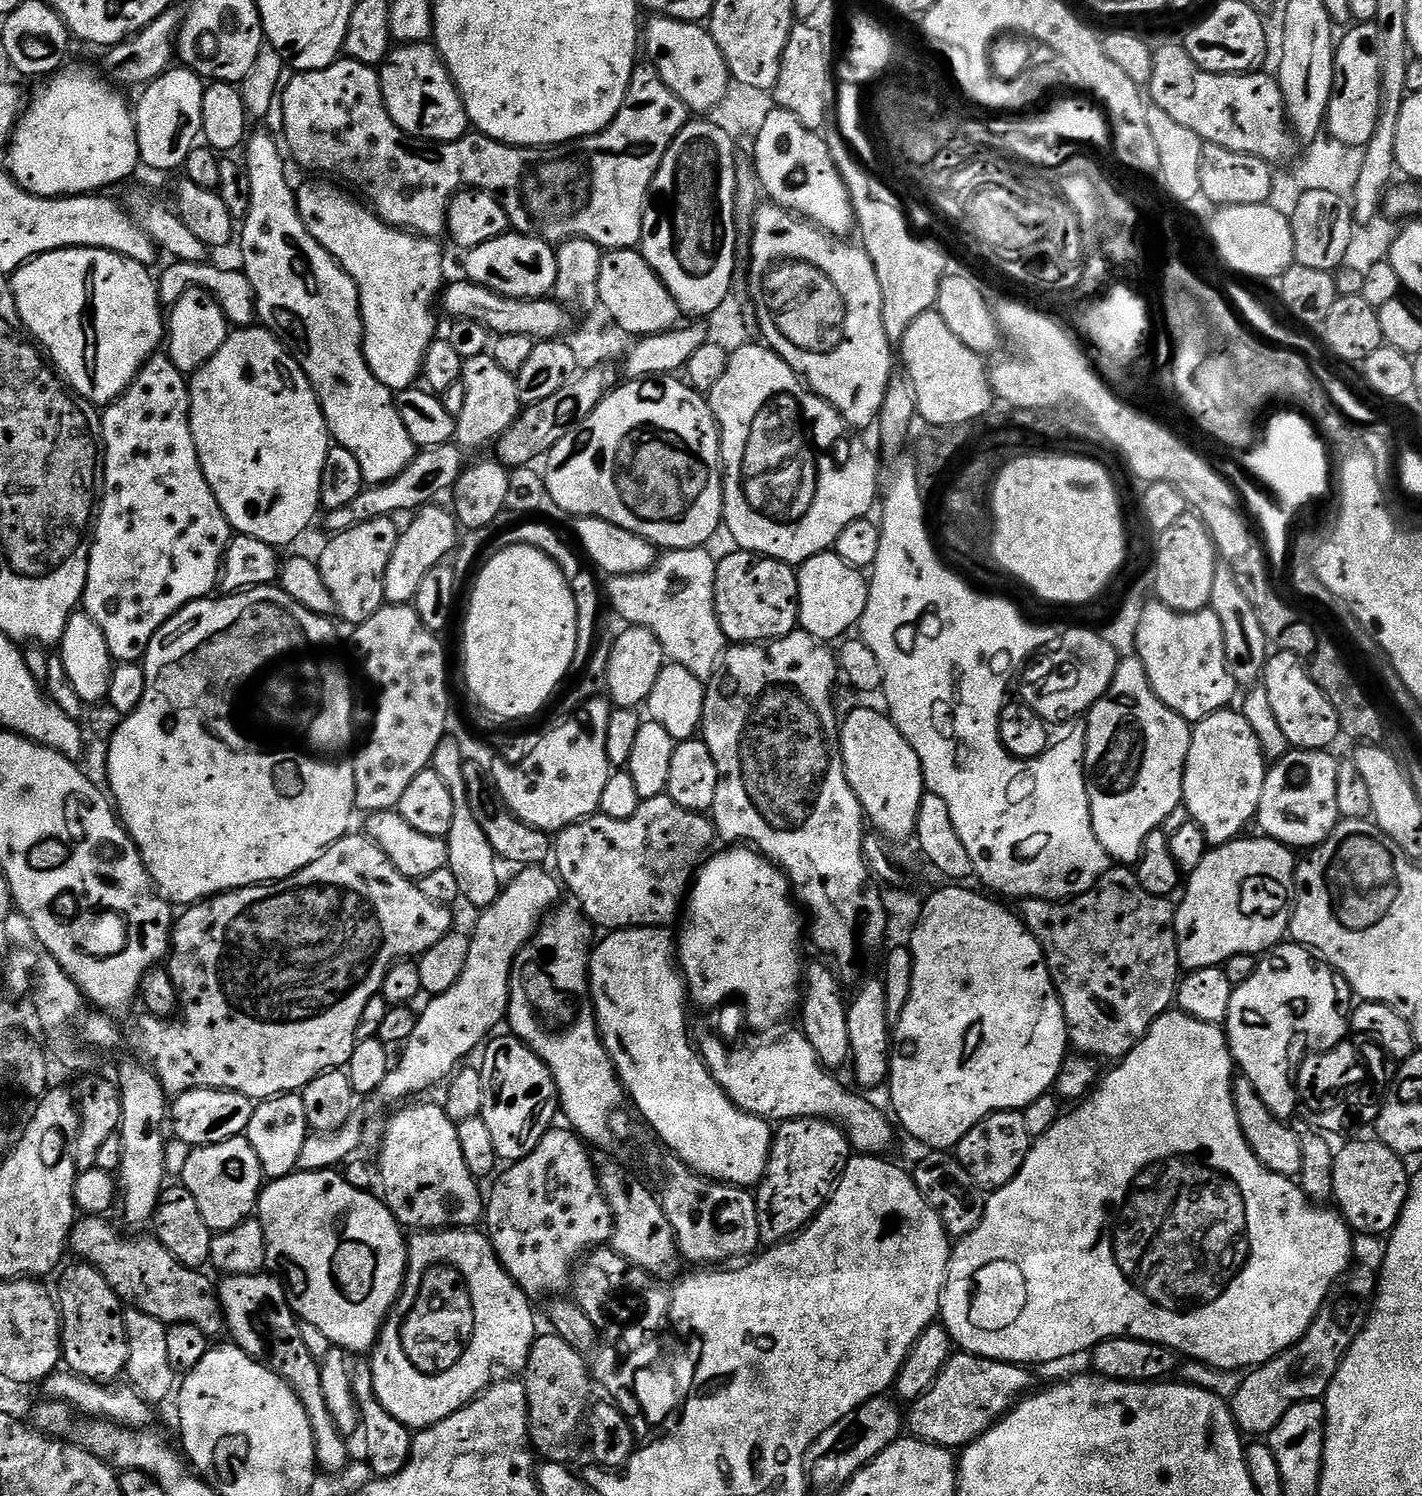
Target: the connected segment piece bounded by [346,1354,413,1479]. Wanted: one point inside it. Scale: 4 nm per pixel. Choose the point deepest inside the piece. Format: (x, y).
(387, 1443)

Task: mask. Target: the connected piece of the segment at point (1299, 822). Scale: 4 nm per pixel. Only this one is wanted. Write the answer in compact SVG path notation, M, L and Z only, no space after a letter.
M1298 748L1289 750L1282 759L1275 761L1266 774L1266 782L1262 786L1262 802L1256 811L1255 823L1265 837L1287 844L1293 850L1311 850L1321 844L1340 823L1342 817L1338 810L1338 770L1341 761L1332 757L1333 753L1319 748Z

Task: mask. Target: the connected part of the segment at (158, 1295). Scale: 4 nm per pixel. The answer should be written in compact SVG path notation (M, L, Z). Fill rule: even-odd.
M99 1216L77 1219L70 1237L70 1252L83 1263L93 1264L104 1275L106 1282L110 1282L121 1302L139 1312L150 1314L150 1318L158 1318L166 1326L196 1326L209 1338L215 1338L219 1332L225 1331L224 1312L220 1308L214 1280L212 1284L210 1277L203 1276L203 1271L186 1268L178 1263L155 1235L136 1234L133 1240L119 1240L115 1230L106 1221Z

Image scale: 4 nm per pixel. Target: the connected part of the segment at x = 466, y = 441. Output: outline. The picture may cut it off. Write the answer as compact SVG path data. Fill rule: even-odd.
M489 354L469 356L464 362L460 383L466 390L466 402L462 414L456 418L455 443L461 449L484 448L495 445L506 429L520 416L522 405L516 389L516 377L504 369L503 363Z

